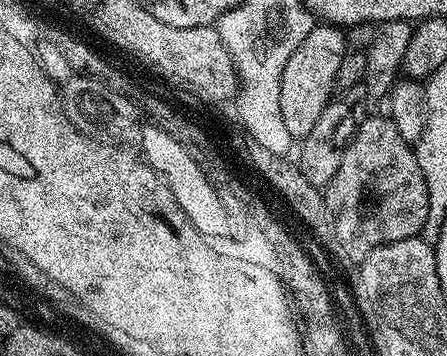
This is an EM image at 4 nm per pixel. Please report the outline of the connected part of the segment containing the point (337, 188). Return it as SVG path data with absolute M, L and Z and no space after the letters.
M366 116L361 126L355 131L353 142L343 151L343 163L339 163L339 171L335 171L335 179L324 186L323 198L326 209L332 218L333 231L331 240L335 243L335 251L345 257L359 258L366 250L381 241L393 238L407 239L416 237L424 230L429 210L429 188L427 179L419 167L414 146L399 135L399 127L395 127L393 118Z

